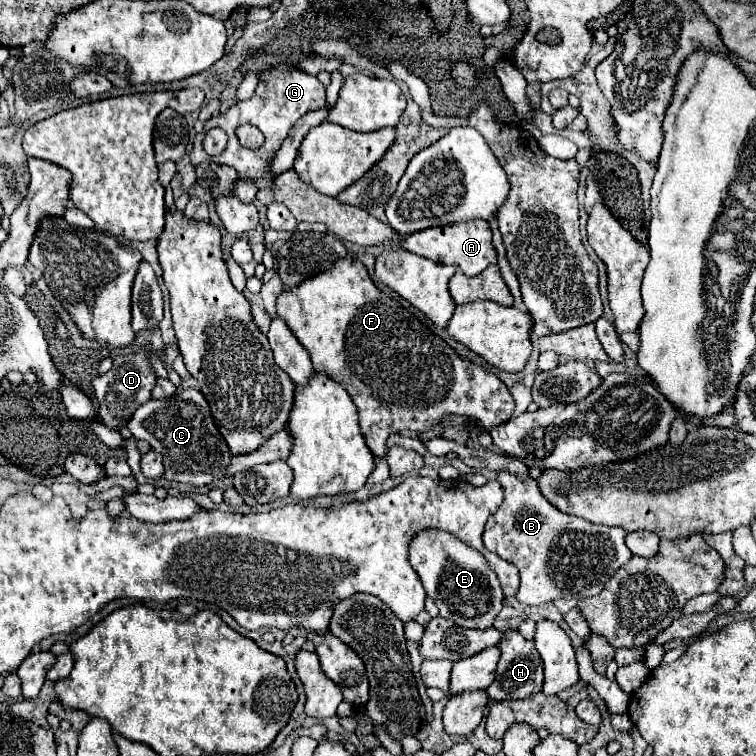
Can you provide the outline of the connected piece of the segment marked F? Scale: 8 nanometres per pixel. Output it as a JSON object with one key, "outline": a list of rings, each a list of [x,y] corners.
{"outline":[[[346,256],[336,262],[332,270],[316,274],[316,278],[308,278],[308,282],[300,282],[296,290],[282,290],[276,298],[276,314],[308,350],[314,370],[336,382],[342,382],[356,406],[360,430],[376,460],[386,456],[386,438],[392,432],[400,432],[404,428],[424,432],[448,414],[474,418],[482,428],[492,430],[494,426],[506,422],[514,410],[514,398],[498,380],[498,376],[462,360],[442,338],[430,330],[430,322],[420,310],[408,302],[402,304],[382,294],[370,280],[366,266],[354,256]]]}

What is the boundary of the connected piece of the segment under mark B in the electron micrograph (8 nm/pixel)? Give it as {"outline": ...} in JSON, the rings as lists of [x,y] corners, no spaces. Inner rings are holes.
{"outline":[[[500,472],[498,482],[504,488],[504,502],[488,518],[484,530],[484,546],[500,558],[512,562],[520,570],[520,588],[516,600],[526,606],[538,606],[558,598],[590,598],[602,592],[612,574],[632,558],[632,552],[624,544],[626,532],[622,528],[610,528],[602,524],[586,522],[578,516],[568,516],[556,510],[538,490],[536,478],[522,478],[510,472]]]}

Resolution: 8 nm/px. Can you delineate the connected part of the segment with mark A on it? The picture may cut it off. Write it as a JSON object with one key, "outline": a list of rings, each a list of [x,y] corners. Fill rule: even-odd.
{"outline":[[[484,220],[426,228],[416,234],[408,234],[400,246],[412,254],[424,256],[424,258],[440,262],[440,264],[456,264],[466,276],[476,276],[482,270],[486,270],[490,264],[496,264],[496,250],[492,246],[492,232],[490,232],[488,222],[484,222]]]}

